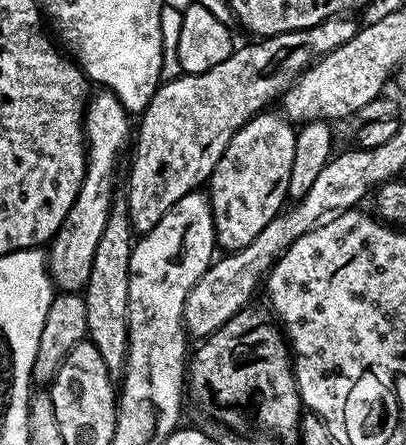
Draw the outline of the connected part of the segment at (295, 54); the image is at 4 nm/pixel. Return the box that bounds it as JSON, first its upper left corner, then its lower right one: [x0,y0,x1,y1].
[125,17,359,234]

